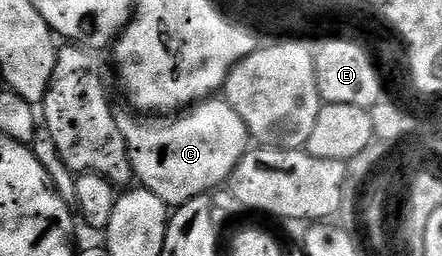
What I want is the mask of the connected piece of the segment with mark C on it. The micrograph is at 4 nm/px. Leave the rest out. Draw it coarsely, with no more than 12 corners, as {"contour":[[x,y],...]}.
{"contour":[[225,99],[118,117],[167,207],[229,182],[252,145]]}

